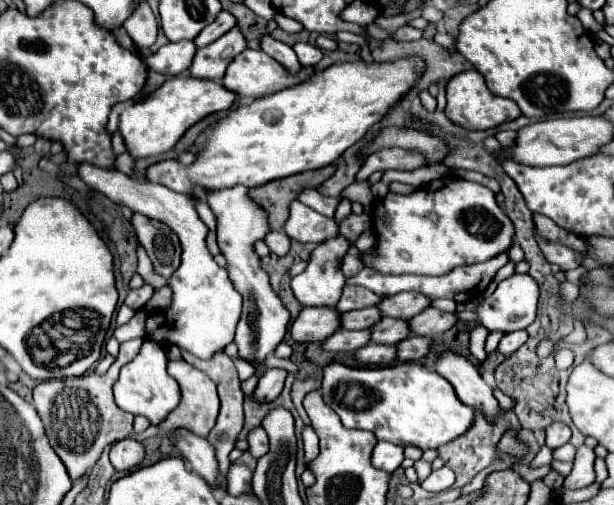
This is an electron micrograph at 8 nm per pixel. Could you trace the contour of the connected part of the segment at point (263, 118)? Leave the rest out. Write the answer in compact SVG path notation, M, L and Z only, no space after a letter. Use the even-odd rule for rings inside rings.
M407 56L407 58L393 60L393 62L367 64L359 60L359 62L333 64L291 88L283 88L275 94L257 98L253 104L241 106L239 110L231 112L227 118L219 120L209 132L203 134L205 142L197 146L195 160L189 166L183 166L177 160L165 160L165 162L149 166L147 178L175 192L193 196L195 188L219 190L219 188L231 188L237 184L255 188L275 178L291 176L295 172L317 170L317 168L329 166L347 148L357 144L369 132L373 124L381 122L387 116L387 112L419 82L425 70L427 70L427 64L421 56Z

